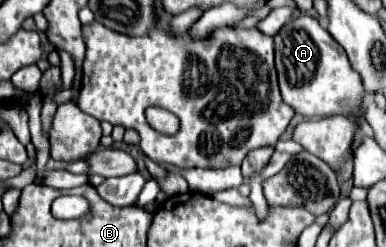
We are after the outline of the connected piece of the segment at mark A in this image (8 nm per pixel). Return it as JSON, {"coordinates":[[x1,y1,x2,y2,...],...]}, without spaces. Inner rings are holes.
{"coordinates":[[311,16,289,20,275,34,275,66,283,100,307,118,325,118,333,114,349,116,363,104,363,86,359,74,351,68,343,48]]}

